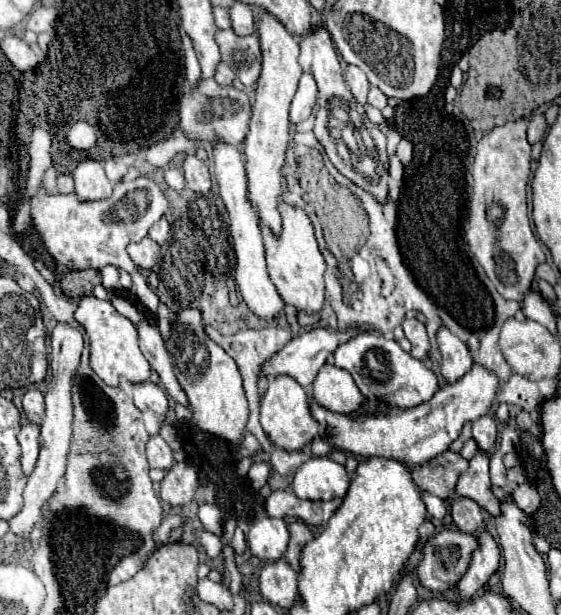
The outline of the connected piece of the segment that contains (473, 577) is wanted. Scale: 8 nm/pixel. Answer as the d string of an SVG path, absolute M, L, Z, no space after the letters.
M479 530L479 532L475 532L475 536L477 536L479 546L471 556L467 572L463 574L463 578L457 584L457 590L463 598L471 598L485 586L489 576L499 568L499 558L501 558L497 542L493 540L493 536L487 530Z

